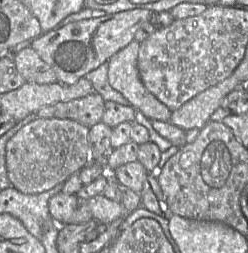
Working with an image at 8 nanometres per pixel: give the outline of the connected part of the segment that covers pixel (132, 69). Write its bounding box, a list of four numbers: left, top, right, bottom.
[108,39,172,122]

